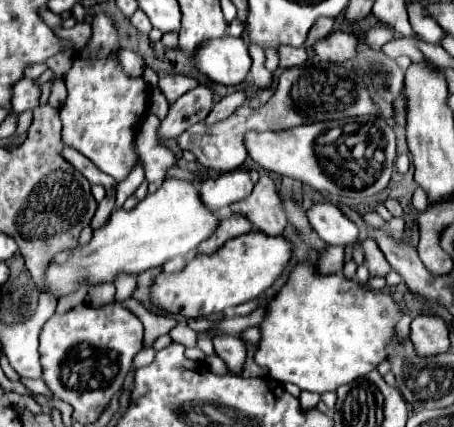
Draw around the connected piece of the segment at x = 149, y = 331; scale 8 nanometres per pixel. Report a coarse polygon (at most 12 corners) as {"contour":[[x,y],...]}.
{"contour":[[129,297],[123,305],[141,319],[145,345],[177,325],[171,315],[153,313]]}

